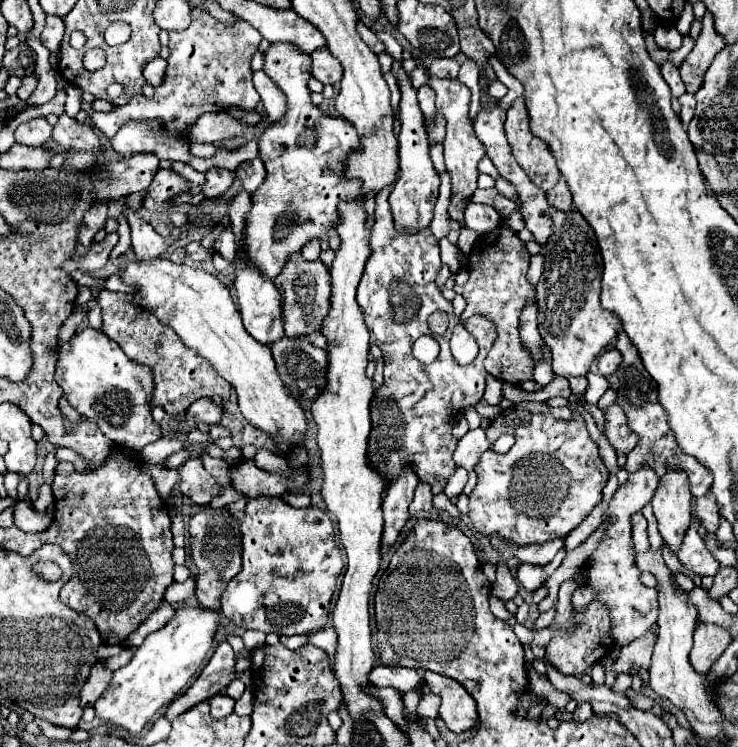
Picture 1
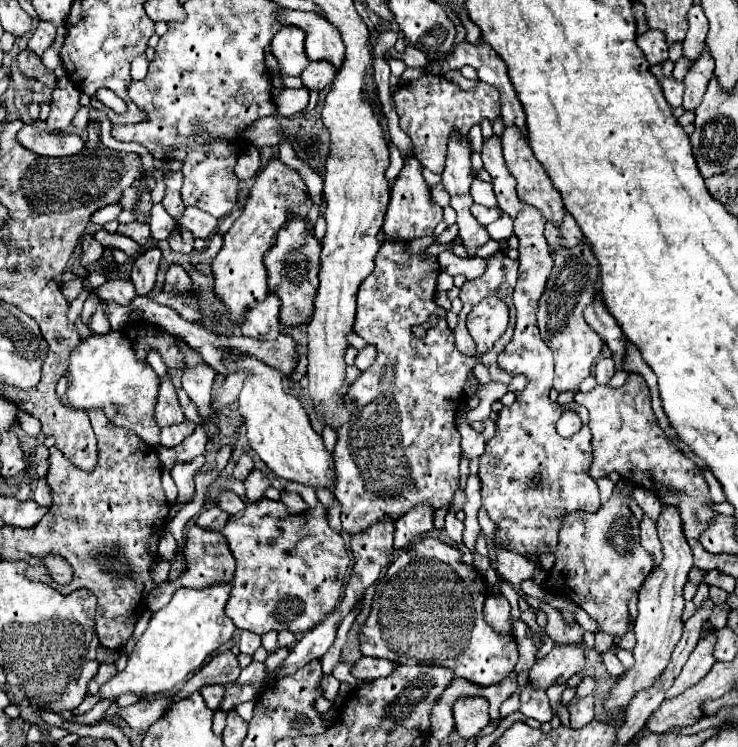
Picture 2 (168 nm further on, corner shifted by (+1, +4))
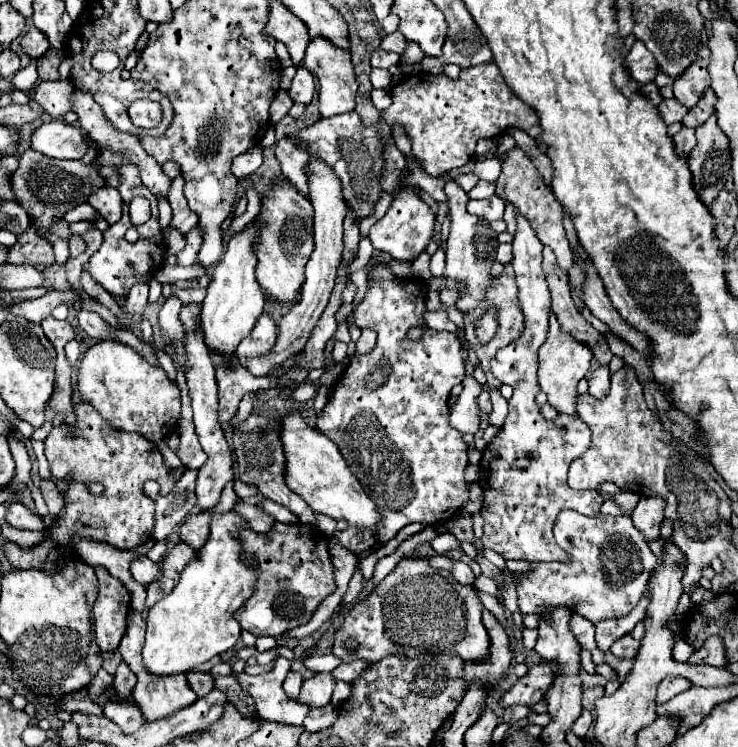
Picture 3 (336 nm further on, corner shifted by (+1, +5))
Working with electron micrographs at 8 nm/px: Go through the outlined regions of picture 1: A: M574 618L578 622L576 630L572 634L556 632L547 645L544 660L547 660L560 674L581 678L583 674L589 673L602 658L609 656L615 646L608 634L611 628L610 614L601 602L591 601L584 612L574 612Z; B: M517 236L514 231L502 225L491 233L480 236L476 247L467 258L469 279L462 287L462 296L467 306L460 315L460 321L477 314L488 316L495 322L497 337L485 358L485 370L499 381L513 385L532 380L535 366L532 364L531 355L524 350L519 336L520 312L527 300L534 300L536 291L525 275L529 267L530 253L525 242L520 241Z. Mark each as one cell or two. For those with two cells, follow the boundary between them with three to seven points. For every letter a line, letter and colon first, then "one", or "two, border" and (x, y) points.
A: one
B: one

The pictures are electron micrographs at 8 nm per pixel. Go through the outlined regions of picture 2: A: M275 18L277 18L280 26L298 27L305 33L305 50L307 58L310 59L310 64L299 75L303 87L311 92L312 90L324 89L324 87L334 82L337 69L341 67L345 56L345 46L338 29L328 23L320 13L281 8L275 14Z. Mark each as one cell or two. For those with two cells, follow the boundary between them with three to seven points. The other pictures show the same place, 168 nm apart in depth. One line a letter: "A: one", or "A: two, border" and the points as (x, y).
A: two, border (310, 60), (325, 59), (336, 70)

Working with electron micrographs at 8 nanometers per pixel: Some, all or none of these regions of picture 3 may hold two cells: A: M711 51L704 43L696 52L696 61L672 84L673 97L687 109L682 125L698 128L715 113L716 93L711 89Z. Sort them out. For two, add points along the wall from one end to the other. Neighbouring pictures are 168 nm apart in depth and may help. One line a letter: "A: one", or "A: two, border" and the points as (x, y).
A: two, border (710, 88), (708, 87), (705, 90), (694, 107), (687, 109)

